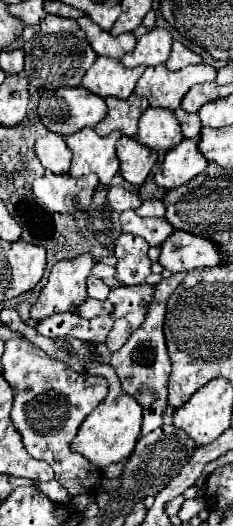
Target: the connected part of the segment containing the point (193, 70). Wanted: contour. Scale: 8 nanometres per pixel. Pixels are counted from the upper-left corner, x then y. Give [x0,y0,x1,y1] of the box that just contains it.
[135,64,217,110]

